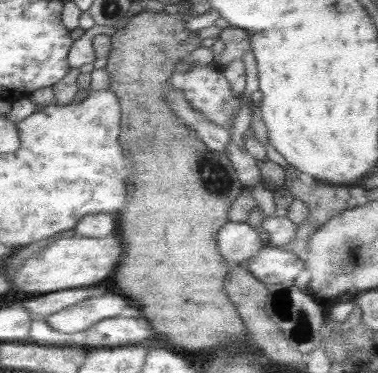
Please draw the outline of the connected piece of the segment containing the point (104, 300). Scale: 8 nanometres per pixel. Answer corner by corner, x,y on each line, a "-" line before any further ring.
104,294
96,298
86,298
78,304
72,304
52,316
46,317
46,323
56,328
56,332
78,332
90,328
96,321
112,318
124,310
128,302
122,296

